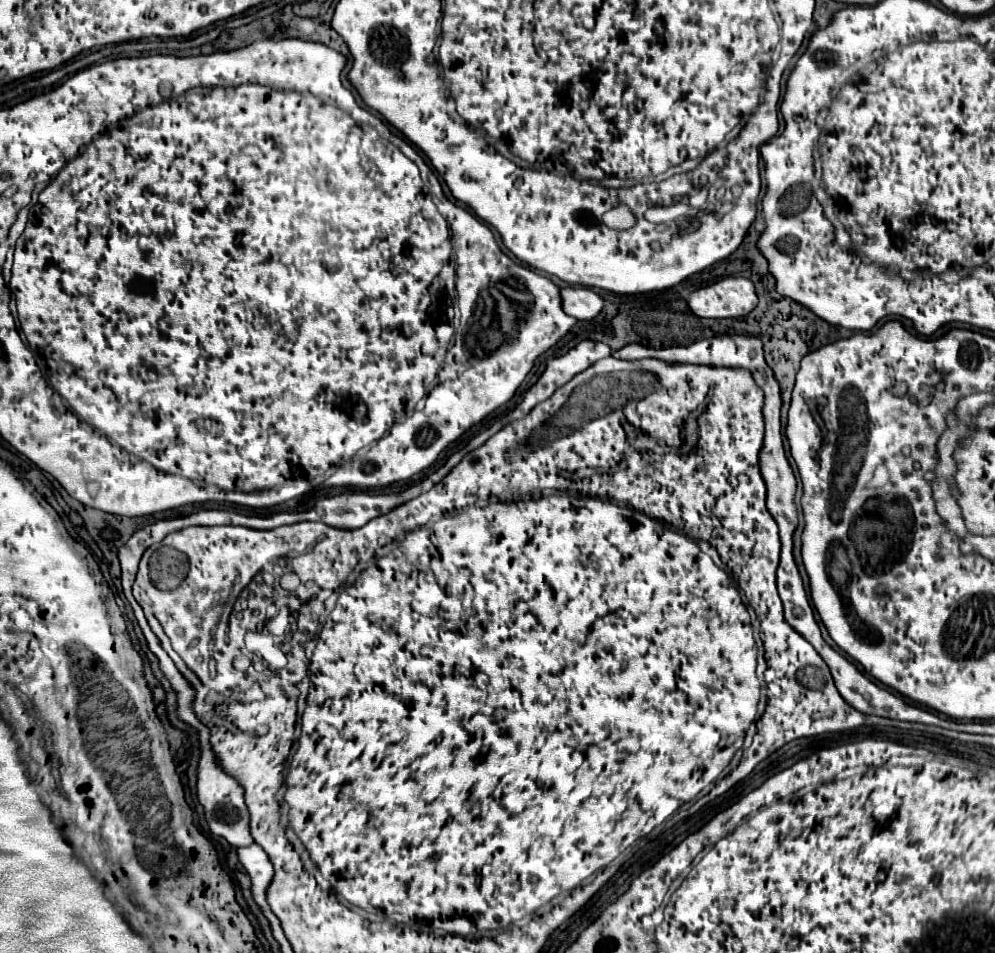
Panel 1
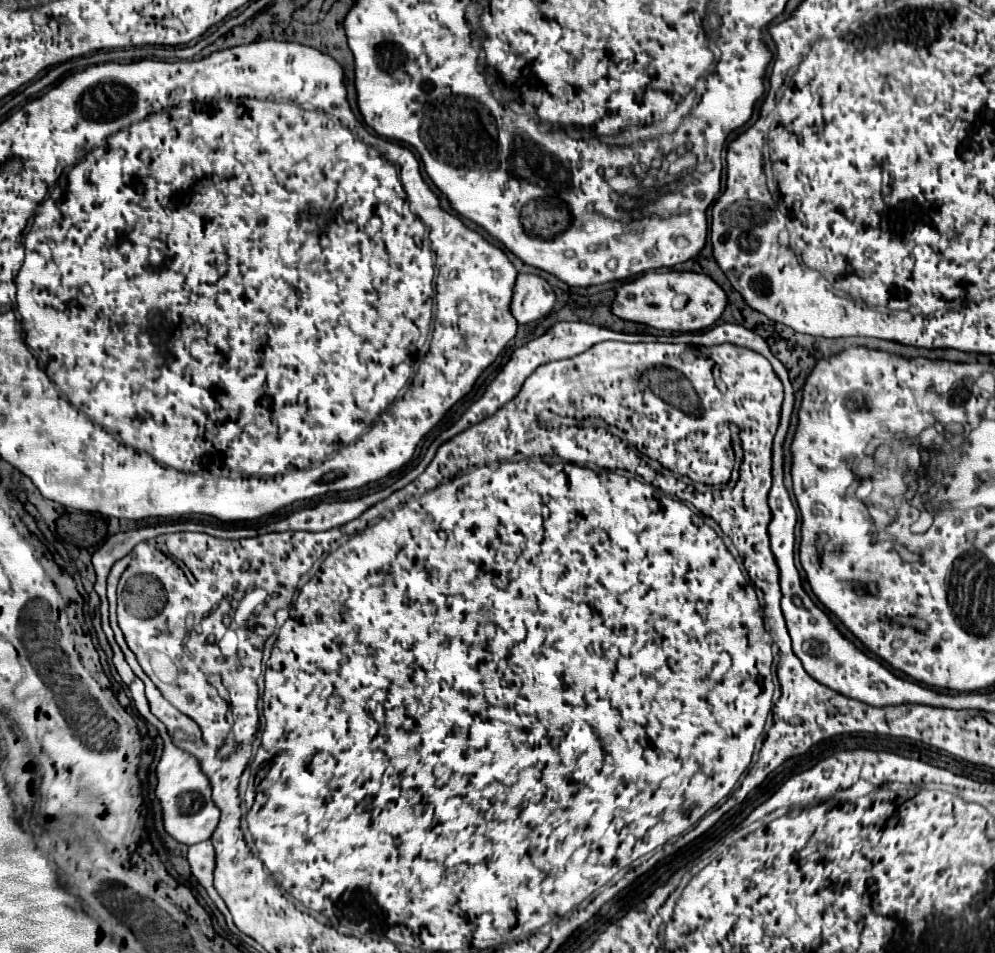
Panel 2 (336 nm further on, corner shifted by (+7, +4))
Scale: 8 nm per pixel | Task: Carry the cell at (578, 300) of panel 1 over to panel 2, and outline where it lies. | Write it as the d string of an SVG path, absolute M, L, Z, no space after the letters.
M518 274L514 284L514 296L510 302L510 312L518 324L528 324L544 318L556 302L550 284L536 274Z

